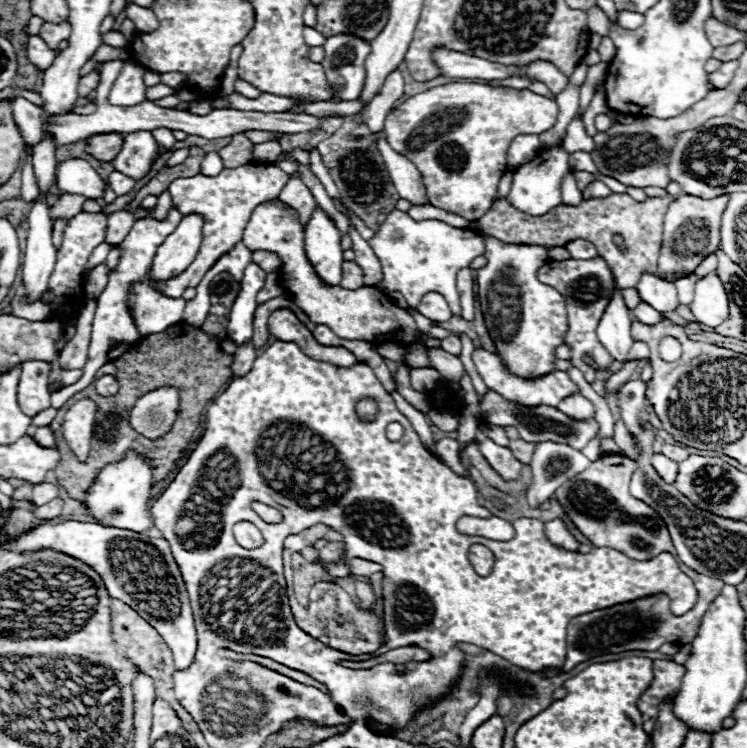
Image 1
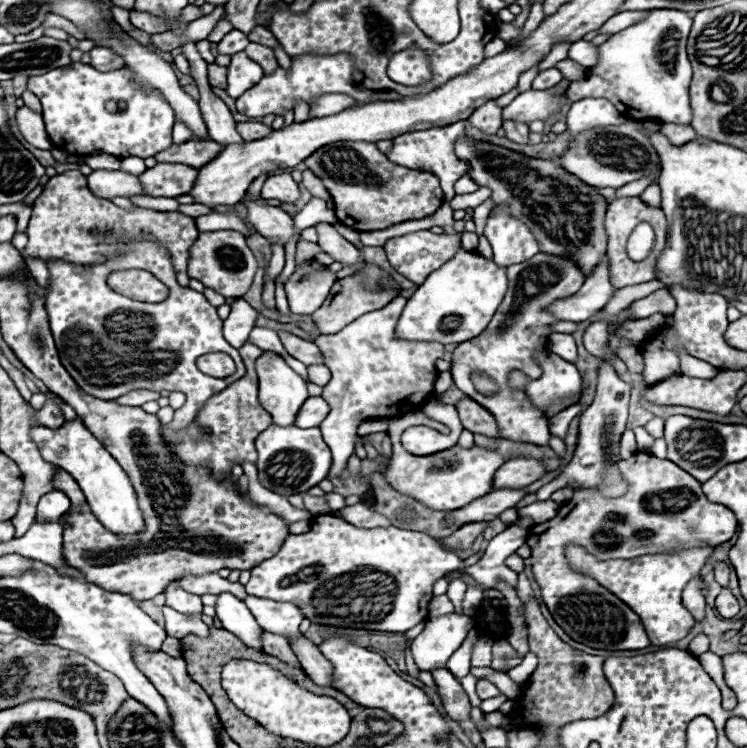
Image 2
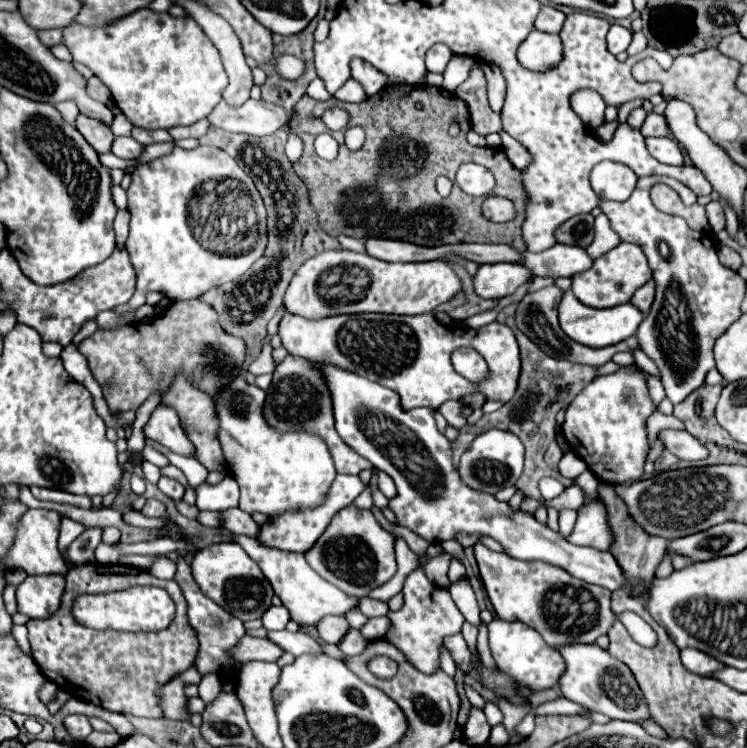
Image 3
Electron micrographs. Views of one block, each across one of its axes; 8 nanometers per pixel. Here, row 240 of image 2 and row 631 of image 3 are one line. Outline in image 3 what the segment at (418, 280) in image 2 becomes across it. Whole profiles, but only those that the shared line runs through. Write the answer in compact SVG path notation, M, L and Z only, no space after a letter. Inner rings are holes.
M420 568L416 570L416 574L410 574L406 578L402 590L404 606L398 612L388 612L390 628L386 632L386 640L394 644L404 654L404 658L422 674L434 674L436 670L440 670L440 648L444 638L458 634L464 624L464 616L447 591L448 589L434 586Z

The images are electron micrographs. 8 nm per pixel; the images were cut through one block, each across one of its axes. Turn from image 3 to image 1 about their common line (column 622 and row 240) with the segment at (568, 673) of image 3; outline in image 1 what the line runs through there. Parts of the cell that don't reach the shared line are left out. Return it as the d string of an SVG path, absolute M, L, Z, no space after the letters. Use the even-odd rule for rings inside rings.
M682 194L676 198L664 218L664 236L662 236L662 250L658 266L662 272L672 272L676 268L682 268L686 272L694 272L696 266L720 246L720 220L726 210L728 196L716 196L716 198L698 198L690 194ZM686 222L692 222L694 228L688 228ZM686 228L686 230L684 230Z

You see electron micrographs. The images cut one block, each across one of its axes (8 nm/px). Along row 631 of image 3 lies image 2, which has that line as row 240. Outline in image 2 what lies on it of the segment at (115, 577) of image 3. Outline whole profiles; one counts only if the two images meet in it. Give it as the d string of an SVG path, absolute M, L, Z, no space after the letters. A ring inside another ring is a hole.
M68 170L48 180L42 194L36 198L32 206L28 230L30 230L30 240L26 246L26 254L42 258L42 260L62 258L72 264L94 264L94 262L106 260L108 254L112 254L112 244L98 242L98 238L92 234L94 230L96 232L114 230L116 234L126 232L132 236L150 234L158 238L160 242L164 242L166 248L172 250L172 256L176 254L174 270L176 270L178 284L188 286L190 282L186 274L186 262L188 262L188 250L198 236L194 218L180 212L158 212L150 208L137 207L124 210L106 198L94 196L86 186L86 176L80 174L78 170ZM100 204L104 204L104 208L100 208Z

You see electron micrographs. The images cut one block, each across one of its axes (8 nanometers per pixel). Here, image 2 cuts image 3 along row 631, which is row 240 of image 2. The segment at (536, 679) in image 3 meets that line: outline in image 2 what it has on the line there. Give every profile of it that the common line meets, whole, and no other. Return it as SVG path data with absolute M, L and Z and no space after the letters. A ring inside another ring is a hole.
M498 208L488 216L484 236L492 244L494 262L504 268L520 264L540 252L532 232L520 220L512 218L506 208Z

